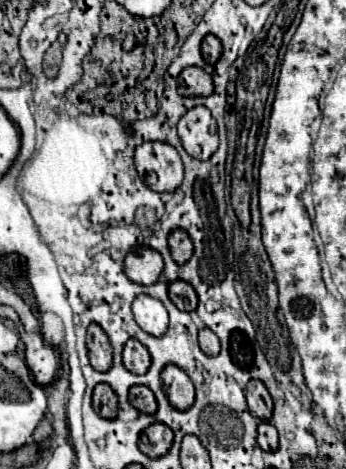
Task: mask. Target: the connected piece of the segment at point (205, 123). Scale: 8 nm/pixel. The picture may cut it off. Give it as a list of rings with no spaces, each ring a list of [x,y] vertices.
[[[194,106],[180,118],[178,136],[186,152],[198,160],[208,160],[218,148],[216,120],[206,106]]]

